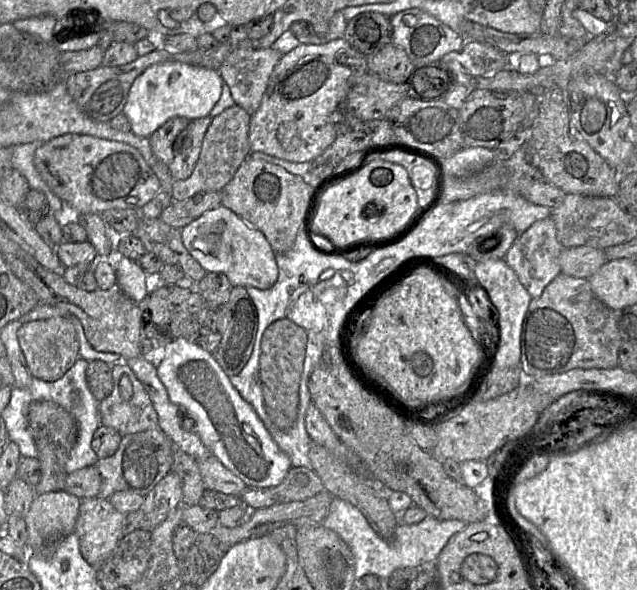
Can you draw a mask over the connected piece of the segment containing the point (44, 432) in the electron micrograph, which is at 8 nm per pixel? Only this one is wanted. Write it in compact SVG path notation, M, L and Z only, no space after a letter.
M33 401L28 407L28 431L32 436L37 459L41 466L41 478L34 487L36 494L54 492L64 489L67 473L65 465L70 452L78 440L78 427L70 412L52 401Z

